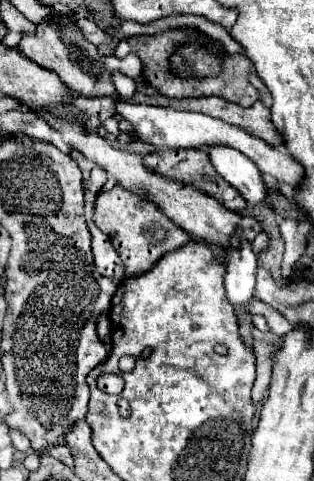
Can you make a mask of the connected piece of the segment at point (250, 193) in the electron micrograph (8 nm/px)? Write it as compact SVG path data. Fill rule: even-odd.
M212 147L206 151L218 175L236 187L248 203L258 205L266 199L266 183L262 179L262 173L256 163L250 161L244 153L232 147Z

